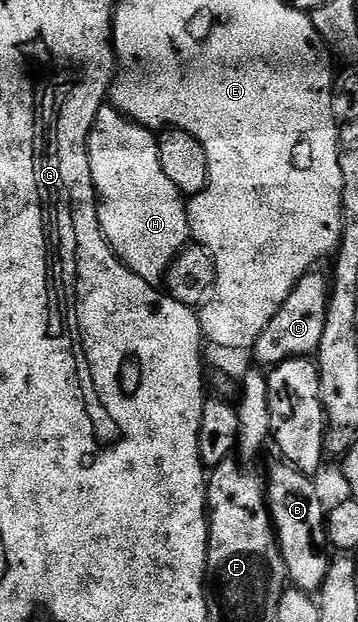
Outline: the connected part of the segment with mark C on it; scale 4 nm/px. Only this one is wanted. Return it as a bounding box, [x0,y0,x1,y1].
[253,272,331,368]

